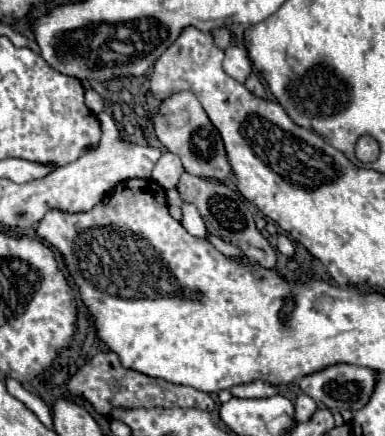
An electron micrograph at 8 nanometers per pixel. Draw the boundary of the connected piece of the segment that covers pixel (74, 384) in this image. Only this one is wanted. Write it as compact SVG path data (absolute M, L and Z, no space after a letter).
M99 351L93 355L67 383L69 393L83 397L93 405L93 409L109 417L113 409L151 409L151 407L195 407L195 409L205 409L213 411L215 401L209 393L203 393L193 387L153 379L149 375L143 375L135 369L127 369L121 365L121 359L115 351Z

